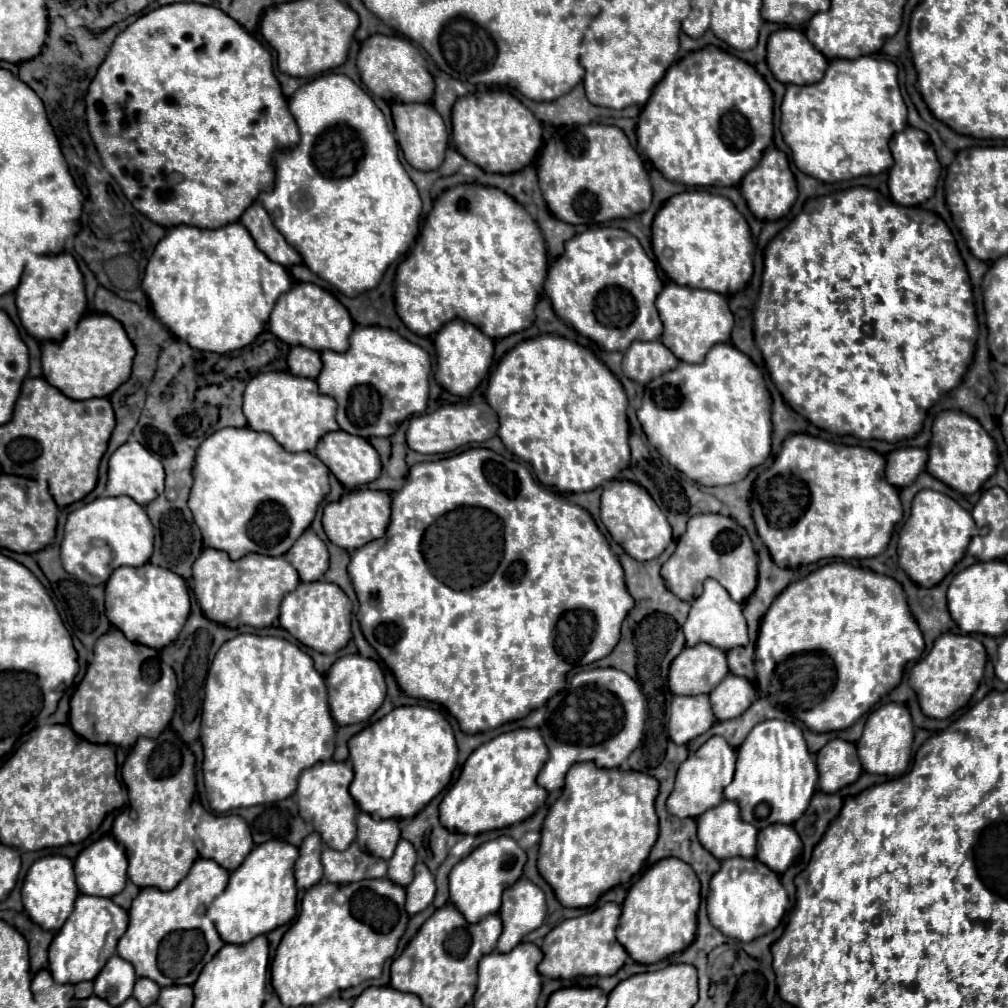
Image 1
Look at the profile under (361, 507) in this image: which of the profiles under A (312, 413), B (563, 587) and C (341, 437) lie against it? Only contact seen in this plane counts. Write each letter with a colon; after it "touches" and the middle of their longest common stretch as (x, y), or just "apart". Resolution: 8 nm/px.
A: apart
B: touches (384, 531)
C: touches (353, 488)

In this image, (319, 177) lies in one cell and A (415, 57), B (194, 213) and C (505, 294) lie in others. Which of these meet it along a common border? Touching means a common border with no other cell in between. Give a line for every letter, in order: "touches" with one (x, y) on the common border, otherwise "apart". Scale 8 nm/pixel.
A: touches (367, 91)
B: touches (282, 149)
C: touches (411, 246)

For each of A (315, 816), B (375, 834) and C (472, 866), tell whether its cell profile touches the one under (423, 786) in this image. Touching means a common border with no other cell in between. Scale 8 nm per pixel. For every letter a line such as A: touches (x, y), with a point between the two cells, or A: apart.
A: touches (350, 783)
B: touches (378, 819)
C: apart

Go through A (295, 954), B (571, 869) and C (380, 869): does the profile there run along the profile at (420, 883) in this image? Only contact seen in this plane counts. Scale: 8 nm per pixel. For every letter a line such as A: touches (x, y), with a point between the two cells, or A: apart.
A: touches (404, 903)
B: apart
C: apart

